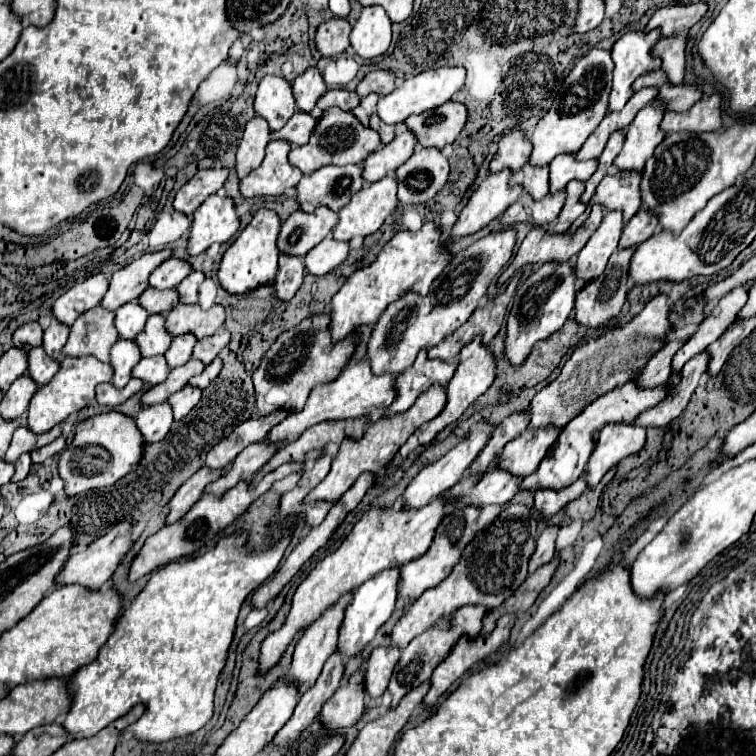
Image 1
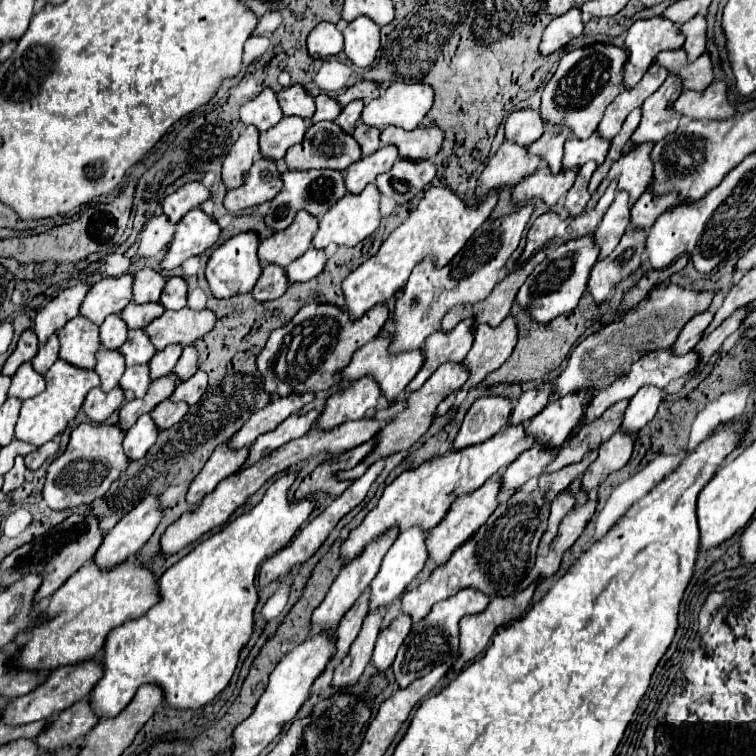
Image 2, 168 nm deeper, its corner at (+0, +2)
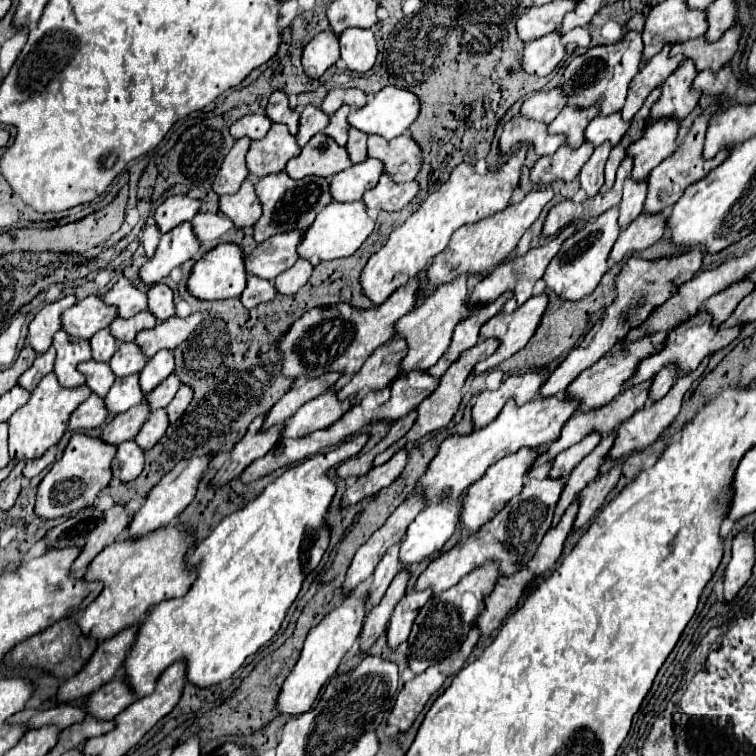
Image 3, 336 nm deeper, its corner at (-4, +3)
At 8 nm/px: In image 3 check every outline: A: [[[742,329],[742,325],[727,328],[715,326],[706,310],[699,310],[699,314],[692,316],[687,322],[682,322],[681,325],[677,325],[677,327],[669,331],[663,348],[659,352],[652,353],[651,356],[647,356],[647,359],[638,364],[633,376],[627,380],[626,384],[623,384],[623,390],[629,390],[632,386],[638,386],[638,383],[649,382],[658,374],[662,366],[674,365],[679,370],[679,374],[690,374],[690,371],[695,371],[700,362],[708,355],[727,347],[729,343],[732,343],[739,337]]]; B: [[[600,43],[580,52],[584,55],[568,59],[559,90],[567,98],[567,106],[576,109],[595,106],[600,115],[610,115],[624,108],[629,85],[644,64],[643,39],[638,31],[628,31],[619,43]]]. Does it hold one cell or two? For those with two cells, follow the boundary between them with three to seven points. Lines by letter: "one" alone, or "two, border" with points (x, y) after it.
A: one
B: one

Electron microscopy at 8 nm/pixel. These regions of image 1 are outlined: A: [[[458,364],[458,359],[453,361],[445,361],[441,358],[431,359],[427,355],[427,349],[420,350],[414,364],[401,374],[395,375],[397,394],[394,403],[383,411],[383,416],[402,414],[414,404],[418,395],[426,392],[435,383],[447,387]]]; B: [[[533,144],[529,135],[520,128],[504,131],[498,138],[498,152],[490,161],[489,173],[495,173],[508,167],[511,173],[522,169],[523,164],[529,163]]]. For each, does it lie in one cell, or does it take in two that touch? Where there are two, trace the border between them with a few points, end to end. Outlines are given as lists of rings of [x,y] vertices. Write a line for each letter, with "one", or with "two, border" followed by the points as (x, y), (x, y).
A: one
B: one

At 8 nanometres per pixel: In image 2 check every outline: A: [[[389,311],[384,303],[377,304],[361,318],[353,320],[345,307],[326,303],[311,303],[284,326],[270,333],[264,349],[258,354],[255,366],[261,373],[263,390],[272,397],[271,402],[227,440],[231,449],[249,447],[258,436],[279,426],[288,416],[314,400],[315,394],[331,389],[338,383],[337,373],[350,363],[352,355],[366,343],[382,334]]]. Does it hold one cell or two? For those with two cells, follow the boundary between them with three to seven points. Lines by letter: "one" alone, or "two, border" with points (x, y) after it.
A: two, border (314, 394), (312, 392), (293, 392), (282, 397), (275, 396), (272, 398)

